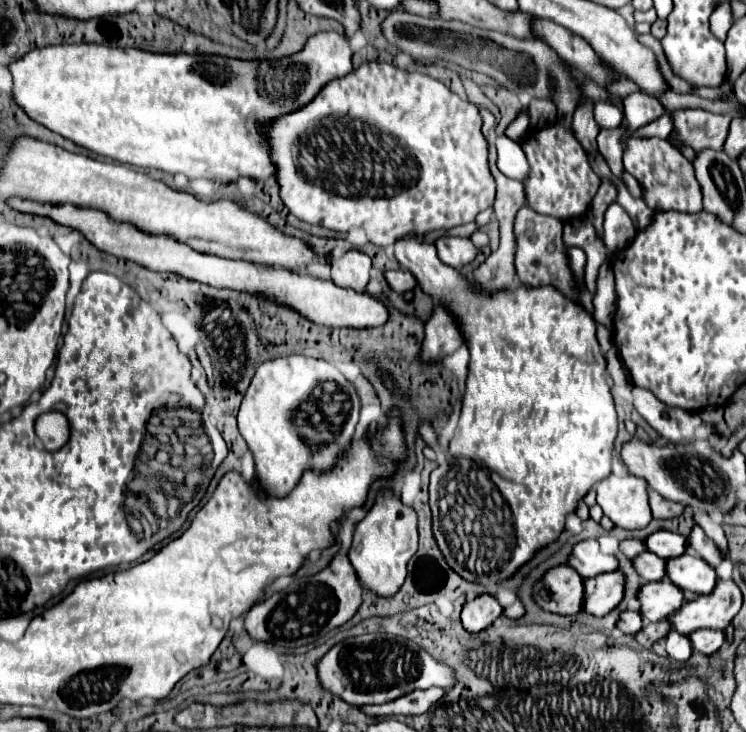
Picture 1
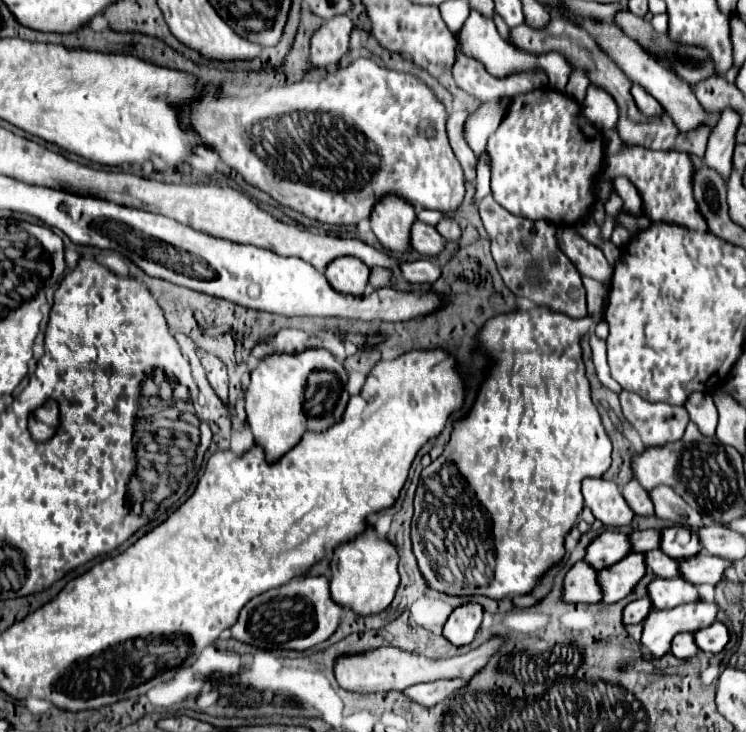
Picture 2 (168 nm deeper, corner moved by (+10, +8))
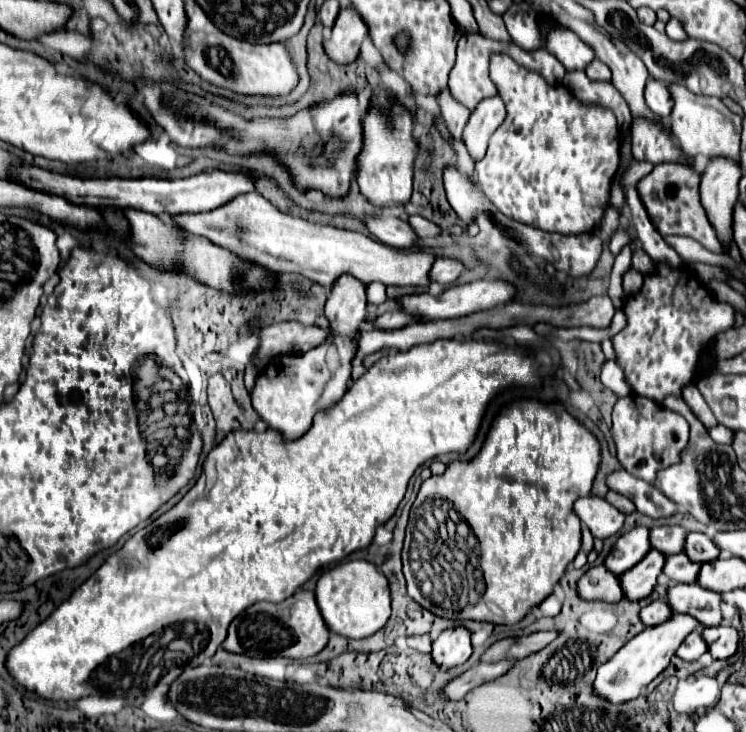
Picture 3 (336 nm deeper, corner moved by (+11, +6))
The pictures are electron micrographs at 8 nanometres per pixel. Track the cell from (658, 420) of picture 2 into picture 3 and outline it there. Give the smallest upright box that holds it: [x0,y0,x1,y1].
[611,395,689,483]

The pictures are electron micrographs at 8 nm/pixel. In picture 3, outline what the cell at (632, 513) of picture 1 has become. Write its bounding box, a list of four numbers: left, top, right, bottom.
[575,495,625,539]

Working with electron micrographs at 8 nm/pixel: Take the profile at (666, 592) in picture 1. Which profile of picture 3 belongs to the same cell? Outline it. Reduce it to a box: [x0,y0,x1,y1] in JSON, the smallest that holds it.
[667,583,721,627]

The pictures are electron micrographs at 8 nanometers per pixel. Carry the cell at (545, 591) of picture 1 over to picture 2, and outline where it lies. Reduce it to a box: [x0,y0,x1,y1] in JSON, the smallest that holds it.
[564,561,602,603]

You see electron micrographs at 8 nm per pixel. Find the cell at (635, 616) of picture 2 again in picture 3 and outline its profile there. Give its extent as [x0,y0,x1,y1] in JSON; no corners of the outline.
[639,601,671,625]

